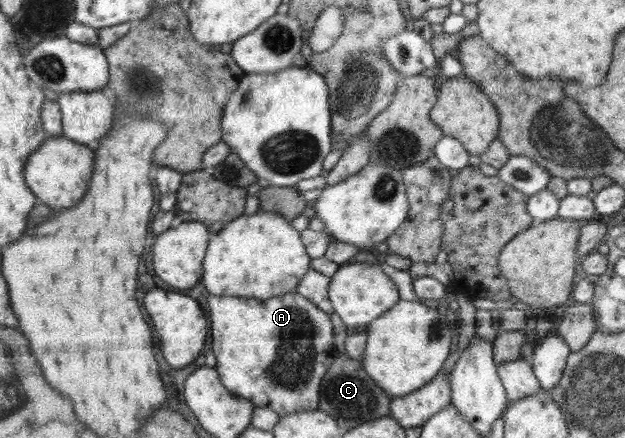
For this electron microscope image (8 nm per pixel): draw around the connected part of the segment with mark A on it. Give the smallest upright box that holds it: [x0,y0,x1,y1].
[209,291,337,418]

